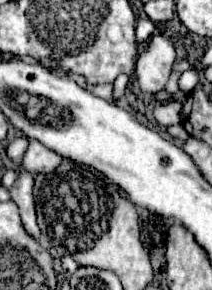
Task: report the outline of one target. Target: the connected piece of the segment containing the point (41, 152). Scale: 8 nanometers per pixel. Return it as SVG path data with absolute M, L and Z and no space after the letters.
M30 140L30 146L28 146L26 156L24 156L22 162L24 162L24 168L28 172L32 172L34 176L36 174L50 174L58 168L58 164L62 162L62 156L48 150L38 140Z

